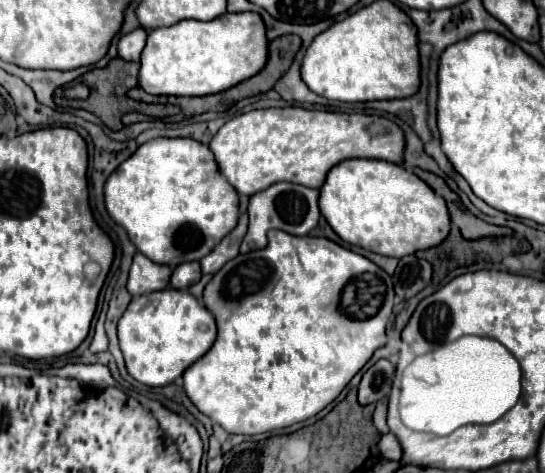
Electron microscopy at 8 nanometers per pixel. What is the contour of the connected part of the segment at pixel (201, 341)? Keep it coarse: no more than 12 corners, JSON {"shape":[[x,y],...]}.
{"shape":[[178,289],[138,295],[118,321],[128,373],[164,387],[216,341]]}

